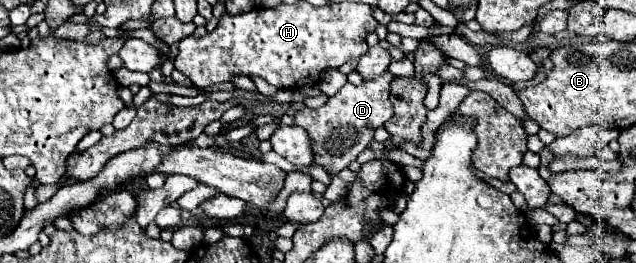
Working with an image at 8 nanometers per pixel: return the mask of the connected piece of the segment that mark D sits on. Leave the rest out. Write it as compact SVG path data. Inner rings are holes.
M384 71L376 79L368 79L362 85L346 83L320 109L300 109L294 115L296 125L306 129L312 141L312 151L314 151L312 165L324 167L330 175L338 175L352 161L356 161L356 157L372 143L376 127L384 125L384 121L392 117L392 107L388 99L392 79L394 75L390 71Z

